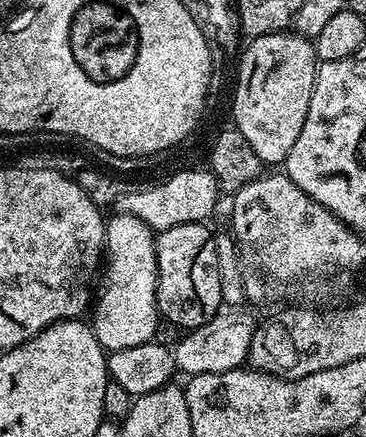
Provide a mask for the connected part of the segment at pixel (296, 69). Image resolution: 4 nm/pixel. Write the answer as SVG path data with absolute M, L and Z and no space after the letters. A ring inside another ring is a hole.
M295 32L263 34L251 39L247 45L240 58L240 71L236 74L236 95L232 98L232 114L236 117L234 126L242 132L242 136L246 136L246 144L254 148L261 164L283 164L290 148L294 148L294 140L298 140L298 132L302 132L302 124L306 124L306 112L310 108L310 96L316 83L316 47L303 34Z

